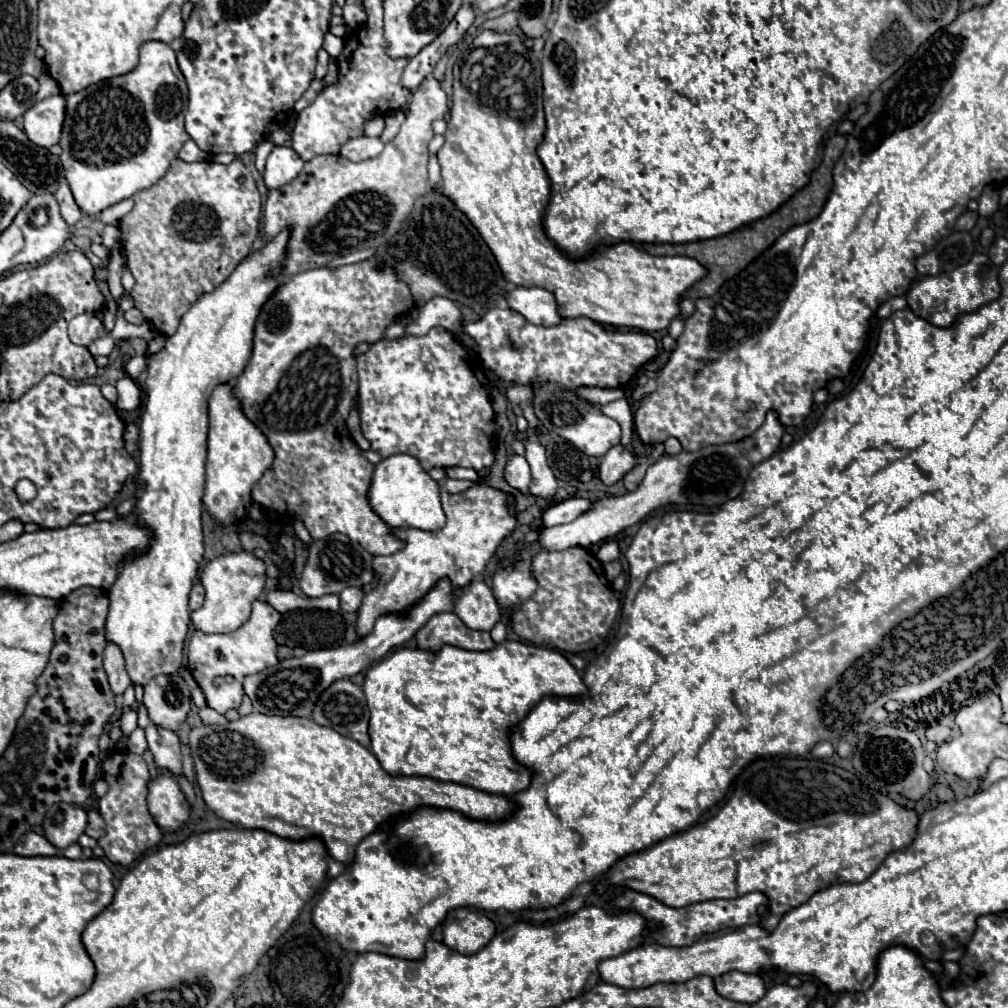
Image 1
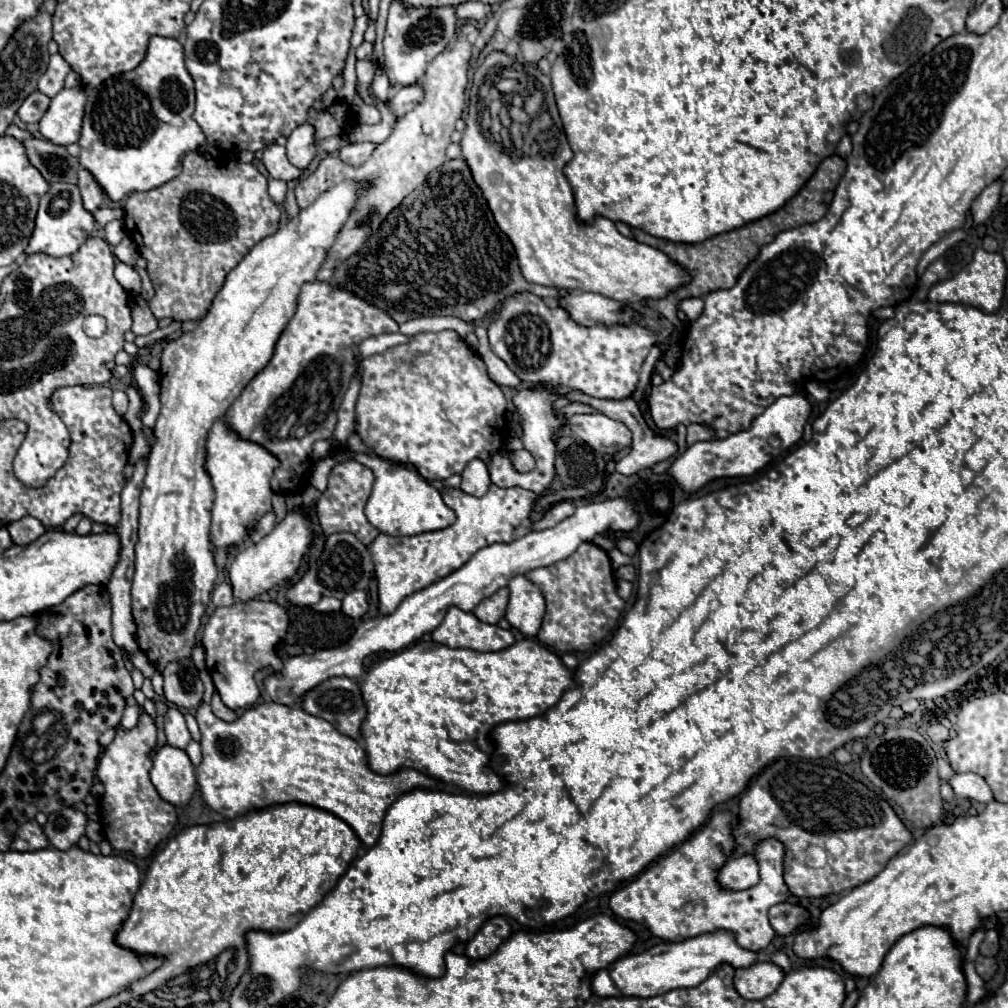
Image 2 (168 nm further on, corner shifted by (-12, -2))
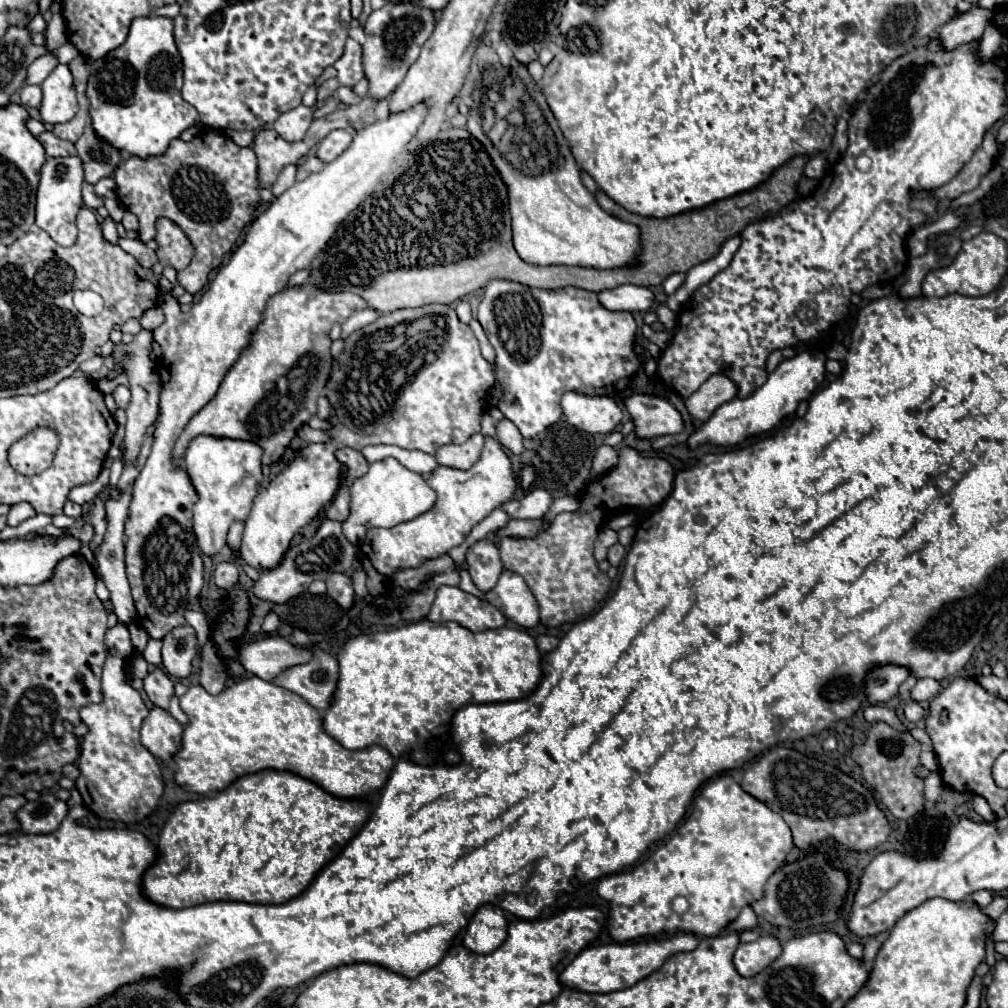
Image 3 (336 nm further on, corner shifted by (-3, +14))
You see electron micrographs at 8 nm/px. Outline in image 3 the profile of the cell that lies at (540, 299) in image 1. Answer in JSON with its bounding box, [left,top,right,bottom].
[598,286,654,312]

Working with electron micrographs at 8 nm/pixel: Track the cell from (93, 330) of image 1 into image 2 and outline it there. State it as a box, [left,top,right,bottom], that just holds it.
[83,314,105,336]

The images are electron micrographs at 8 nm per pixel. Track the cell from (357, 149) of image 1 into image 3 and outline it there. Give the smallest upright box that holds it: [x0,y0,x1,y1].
[318,130,356,162]

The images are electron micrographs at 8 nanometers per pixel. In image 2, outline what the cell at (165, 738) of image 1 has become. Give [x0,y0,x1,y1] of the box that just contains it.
[165,706,191,748]

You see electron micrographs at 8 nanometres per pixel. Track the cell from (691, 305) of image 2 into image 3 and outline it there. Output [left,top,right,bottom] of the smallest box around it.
[664,274,686,294]

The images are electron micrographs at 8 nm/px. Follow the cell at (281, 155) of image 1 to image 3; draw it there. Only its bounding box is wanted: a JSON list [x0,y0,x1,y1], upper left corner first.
[274,104,314,142]

